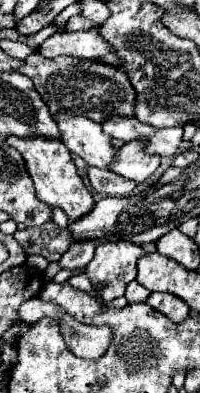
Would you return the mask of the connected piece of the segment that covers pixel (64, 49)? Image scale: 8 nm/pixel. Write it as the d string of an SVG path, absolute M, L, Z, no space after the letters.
M98 28L80 30L80 32L62 32L54 34L40 44L40 54L46 58L56 56L78 56L78 58L102 58L110 54L112 46L100 36Z

